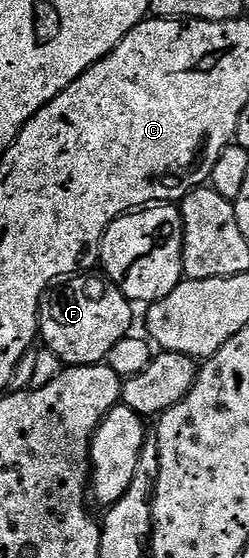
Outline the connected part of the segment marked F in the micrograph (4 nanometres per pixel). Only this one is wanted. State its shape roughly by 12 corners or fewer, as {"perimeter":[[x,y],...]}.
{"perimeter":[[105,276],[47,291],[38,332],[66,367],[103,364],[135,306]]}

